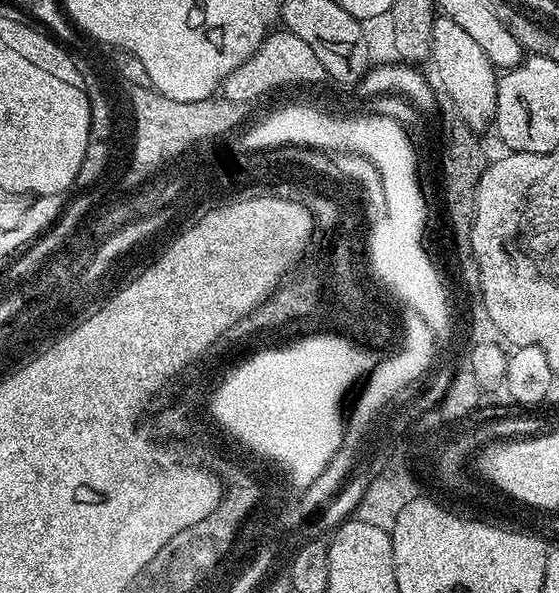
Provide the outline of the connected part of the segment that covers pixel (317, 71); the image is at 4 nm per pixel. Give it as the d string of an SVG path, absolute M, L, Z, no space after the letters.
M275 29L263 40L261 46L247 58L229 77L221 88L222 98L229 101L241 101L248 105L254 104L254 99L275 91L278 87L291 87L294 83L319 83L324 82L325 72L321 61L317 61L317 53L301 41L292 31Z

